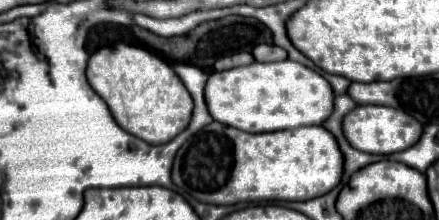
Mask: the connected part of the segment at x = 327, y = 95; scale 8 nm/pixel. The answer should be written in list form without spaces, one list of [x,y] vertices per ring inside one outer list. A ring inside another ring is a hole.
[[[292,60],[268,62],[268,64],[252,62],[248,66],[238,66],[238,68],[230,68],[224,72],[212,72],[204,86],[204,100],[206,100],[210,116],[216,122],[238,128],[242,132],[252,132],[252,134],[322,124],[332,114],[332,108],[334,108],[332,86],[318,72]]]

